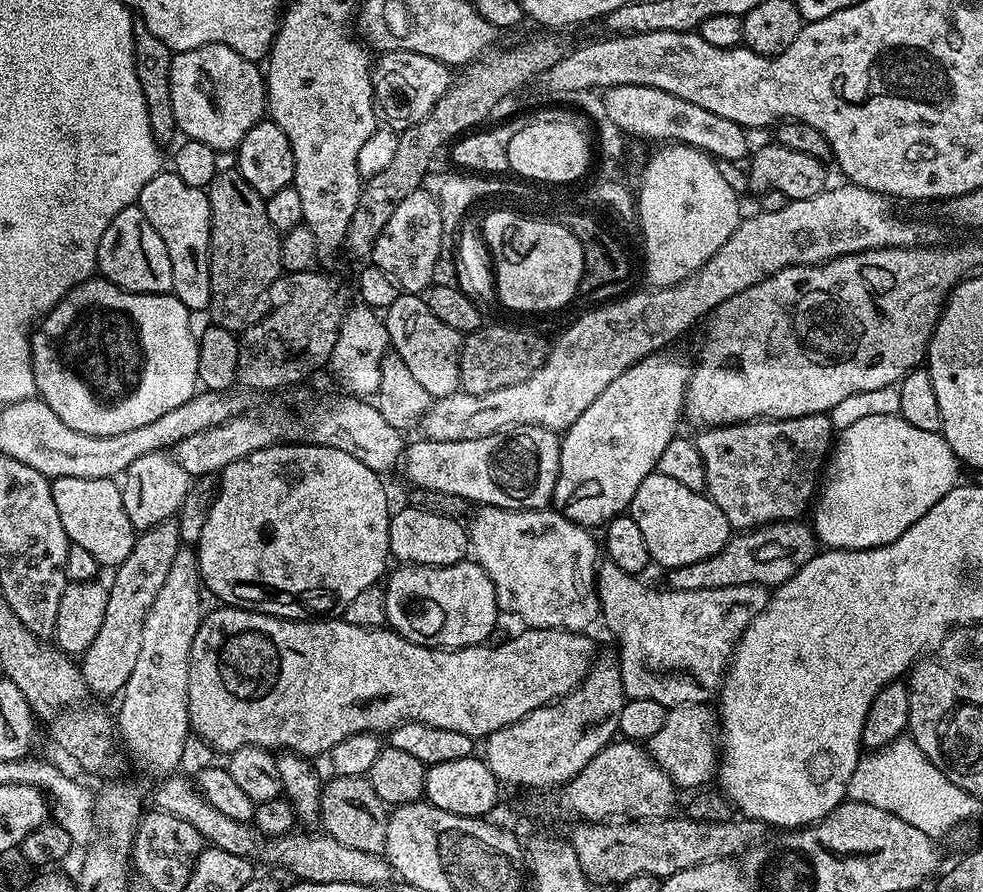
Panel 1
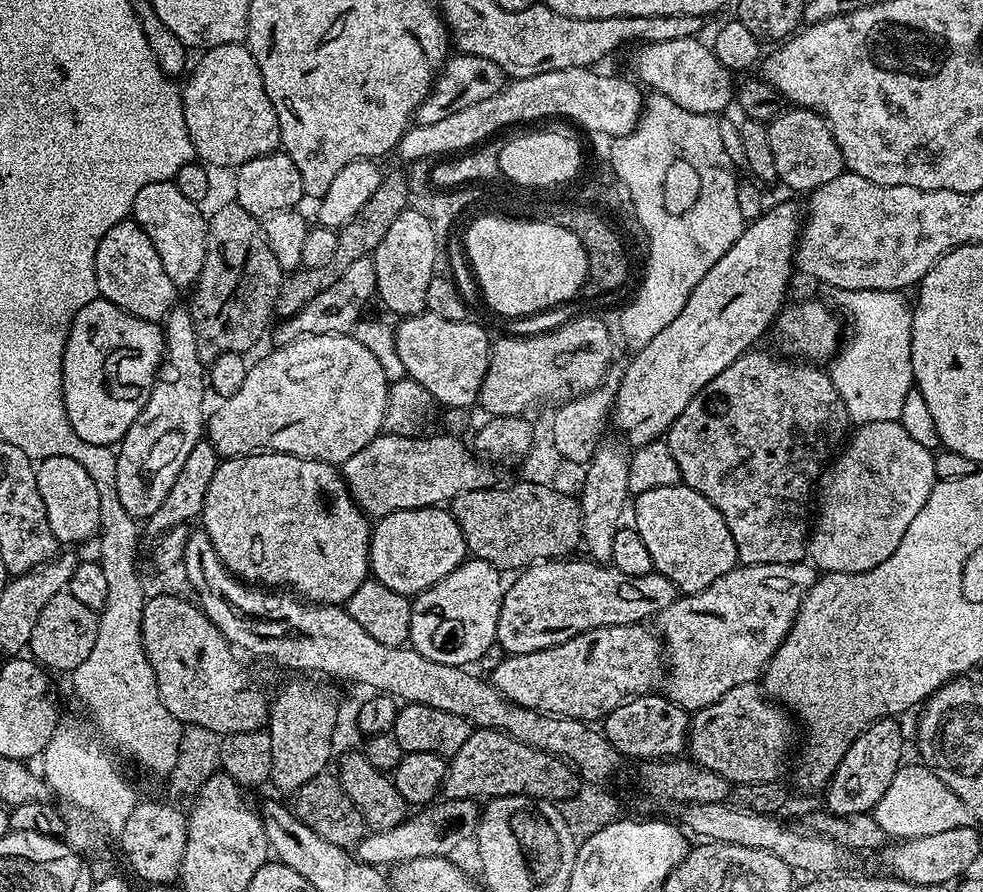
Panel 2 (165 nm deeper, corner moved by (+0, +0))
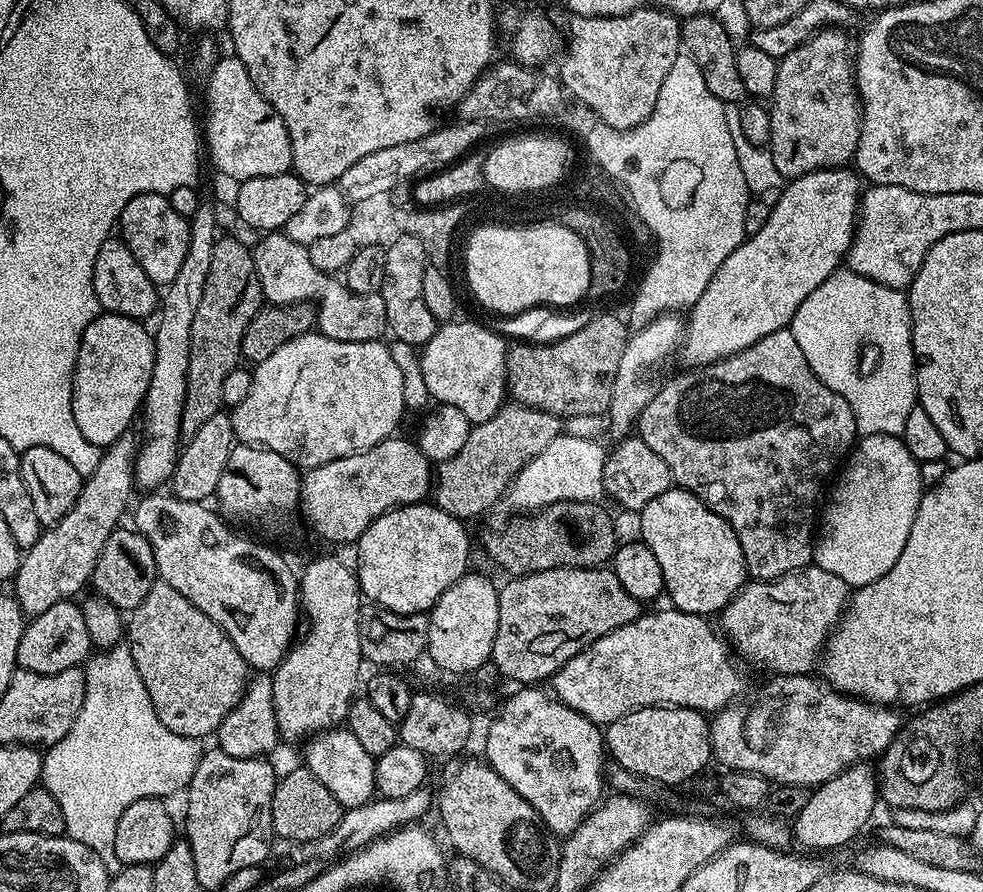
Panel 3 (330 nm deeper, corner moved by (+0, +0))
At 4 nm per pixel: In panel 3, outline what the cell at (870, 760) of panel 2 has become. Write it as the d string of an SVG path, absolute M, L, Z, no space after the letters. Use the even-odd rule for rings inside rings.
M861 762L811 789L806 806L794 817L794 840L804 848L840 848L864 828L878 805L878 772L871 763Z

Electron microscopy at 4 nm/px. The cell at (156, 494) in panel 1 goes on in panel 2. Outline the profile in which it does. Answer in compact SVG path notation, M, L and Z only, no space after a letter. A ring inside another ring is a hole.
M183 306L173 308L162 327L164 358L156 373L156 383L146 406L142 406L138 418L134 418L115 449L118 498L130 515L137 518L146 518L162 506L166 494L170 494L170 486L174 486L174 478L178 478L178 470L182 470L182 462L186 462L190 450L194 450L206 432L206 364L198 354L191 311Z

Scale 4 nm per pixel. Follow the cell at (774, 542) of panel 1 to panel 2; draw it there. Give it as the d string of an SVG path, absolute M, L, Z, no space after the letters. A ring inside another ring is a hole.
M557 558L530 564L517 575L520 577L513 584L509 583L505 587L496 631L496 643L505 654L517 656L532 654L534 650L546 650L574 638L579 632L589 632L595 628L644 624L659 616L662 610L666 610L666 606L670 606L678 598L674 582L670 582L670 578L666 578L661 572L654 570L650 574L631 576L622 574L608 564L598 564L591 558L572 559L576 558Z

